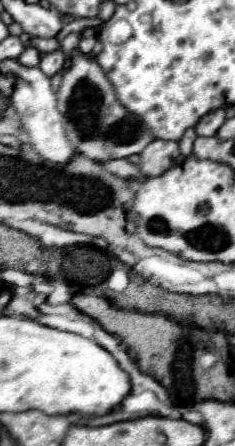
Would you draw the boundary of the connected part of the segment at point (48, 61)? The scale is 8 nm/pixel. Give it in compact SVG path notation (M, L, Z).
M53 51L53 53L47 53L47 55L41 55L41 61L39 61L39 69L47 75L47 77L55 77L61 67L63 67L63 61L65 61L65 55L61 51Z

